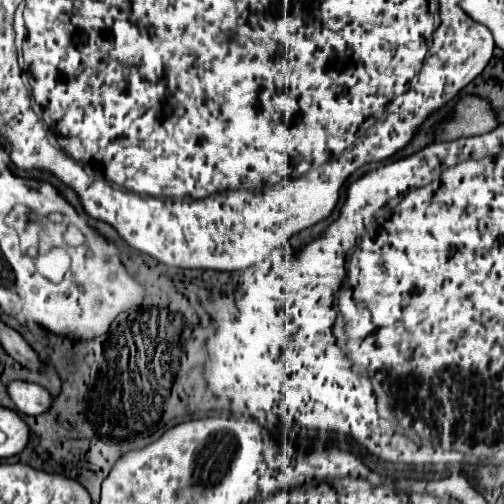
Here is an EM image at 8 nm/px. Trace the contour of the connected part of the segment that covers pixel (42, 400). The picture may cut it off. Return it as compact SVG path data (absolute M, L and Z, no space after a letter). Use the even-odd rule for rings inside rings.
M14 380L14 382L6 384L6 392L8 392L10 400L14 402L16 410L20 414L28 414L28 416L46 412L52 402L52 396L42 386L22 382L22 380Z

